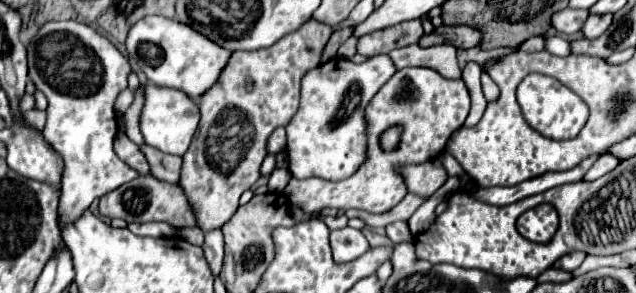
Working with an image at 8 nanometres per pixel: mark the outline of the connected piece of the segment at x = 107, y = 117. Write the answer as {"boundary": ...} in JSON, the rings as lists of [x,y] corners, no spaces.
{"boundary":[[[75,20],[47,22],[39,30],[31,46],[27,48],[27,54],[29,54],[29,78],[35,82],[37,90],[41,90],[49,100],[43,136],[65,160],[65,172],[61,180],[61,198],[59,198],[59,226],[63,226],[75,220],[85,208],[89,208],[89,204],[95,198],[99,198],[101,194],[113,188],[119,188],[121,184],[137,176],[137,172],[129,168],[123,160],[119,160],[113,150],[113,138],[117,134],[115,100],[127,88],[131,64],[105,36],[97,34],[91,26]]]}

